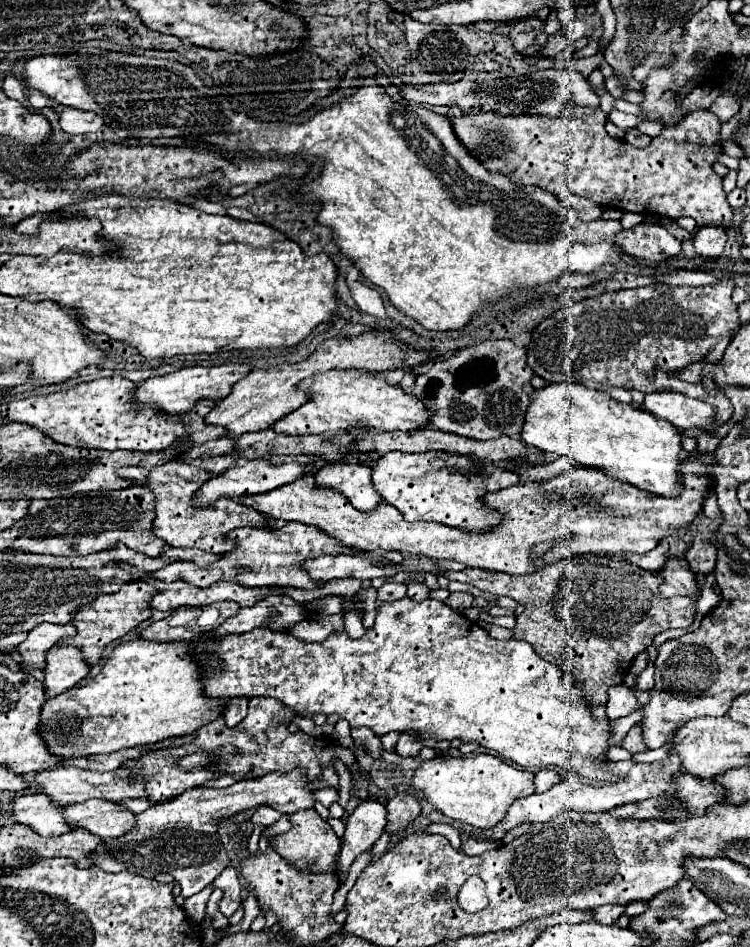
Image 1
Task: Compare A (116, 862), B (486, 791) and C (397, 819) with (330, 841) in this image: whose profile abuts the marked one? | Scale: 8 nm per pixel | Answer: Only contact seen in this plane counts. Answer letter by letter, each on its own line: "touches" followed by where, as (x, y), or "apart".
A: touches (302, 809)
B: apart
C: apart

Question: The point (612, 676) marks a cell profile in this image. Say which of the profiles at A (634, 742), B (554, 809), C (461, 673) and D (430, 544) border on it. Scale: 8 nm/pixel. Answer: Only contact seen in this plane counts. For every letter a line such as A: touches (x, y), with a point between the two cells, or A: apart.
A: apart
B: apart
C: touches (557, 667)
D: touches (532, 571)

